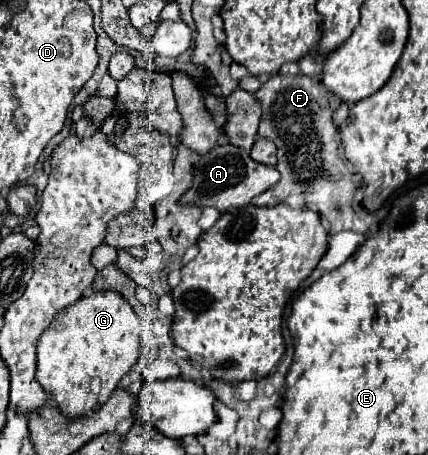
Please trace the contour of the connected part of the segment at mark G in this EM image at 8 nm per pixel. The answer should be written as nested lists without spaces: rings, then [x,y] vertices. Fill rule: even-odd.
[[[92,293],[90,297],[78,299],[72,307],[58,313],[60,317],[52,321],[46,335],[38,343],[38,365],[36,379],[46,393],[50,393],[52,403],[68,417],[76,419],[94,411],[106,403],[112,391],[118,387],[118,381],[132,369],[140,351],[140,319],[138,315],[118,297],[118,293]]]

